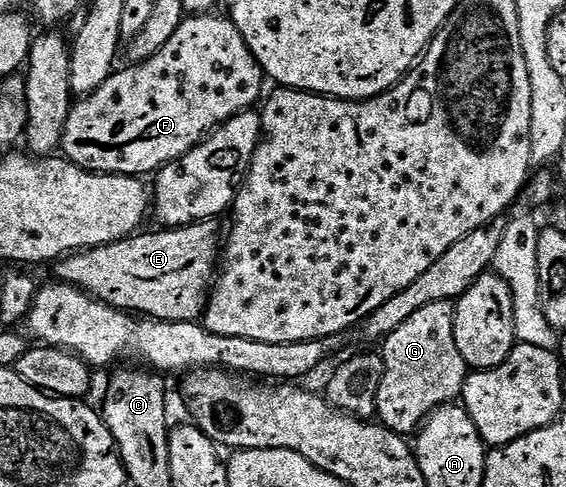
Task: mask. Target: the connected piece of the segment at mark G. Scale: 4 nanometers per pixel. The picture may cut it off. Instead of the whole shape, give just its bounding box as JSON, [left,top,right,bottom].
[376,301,468,433]

